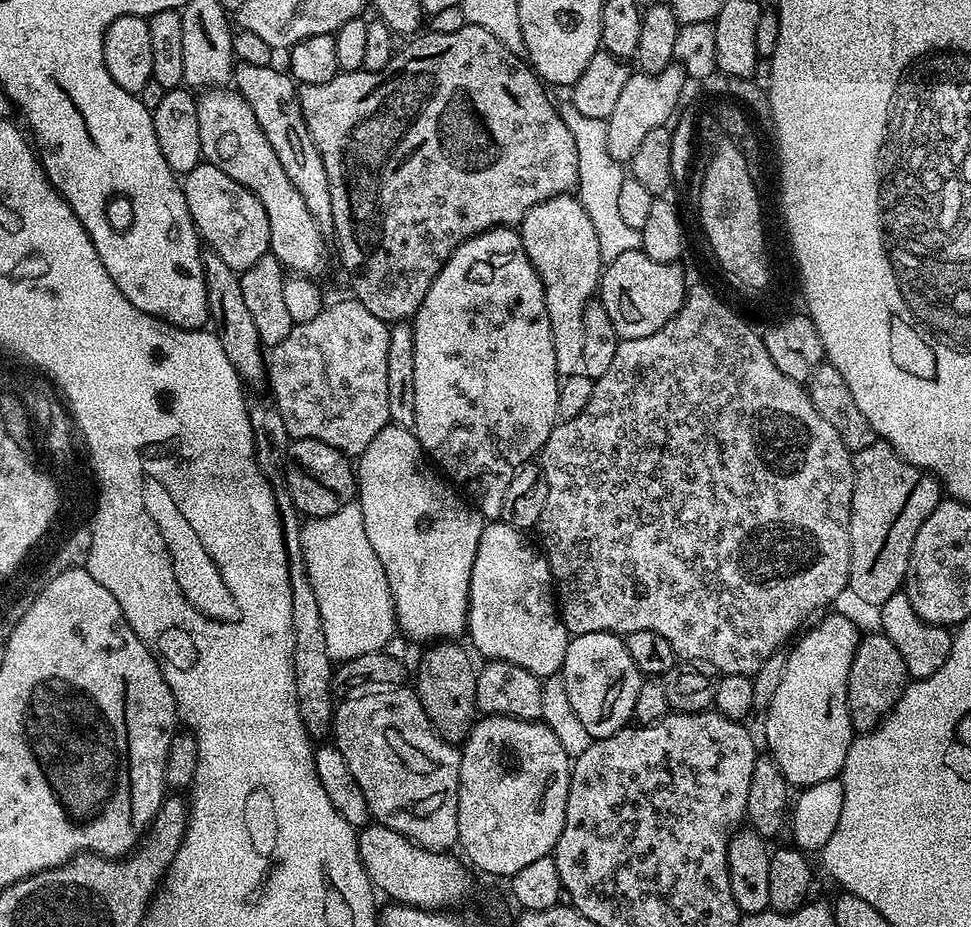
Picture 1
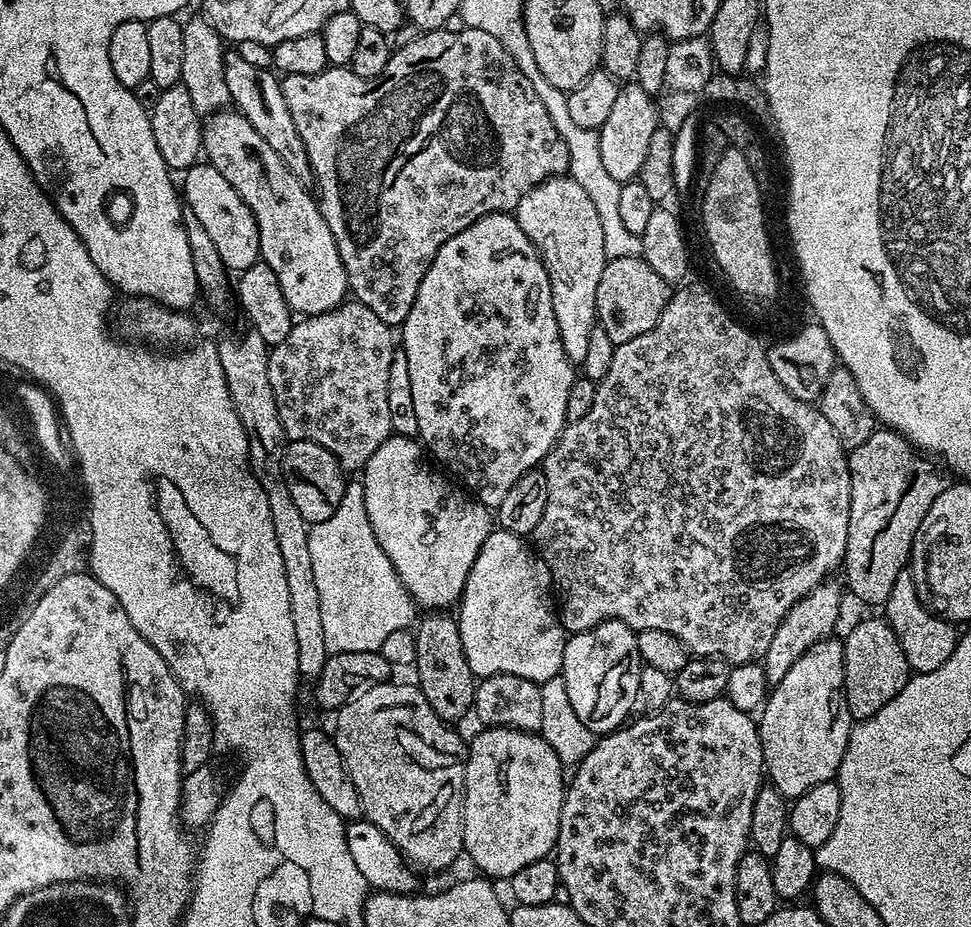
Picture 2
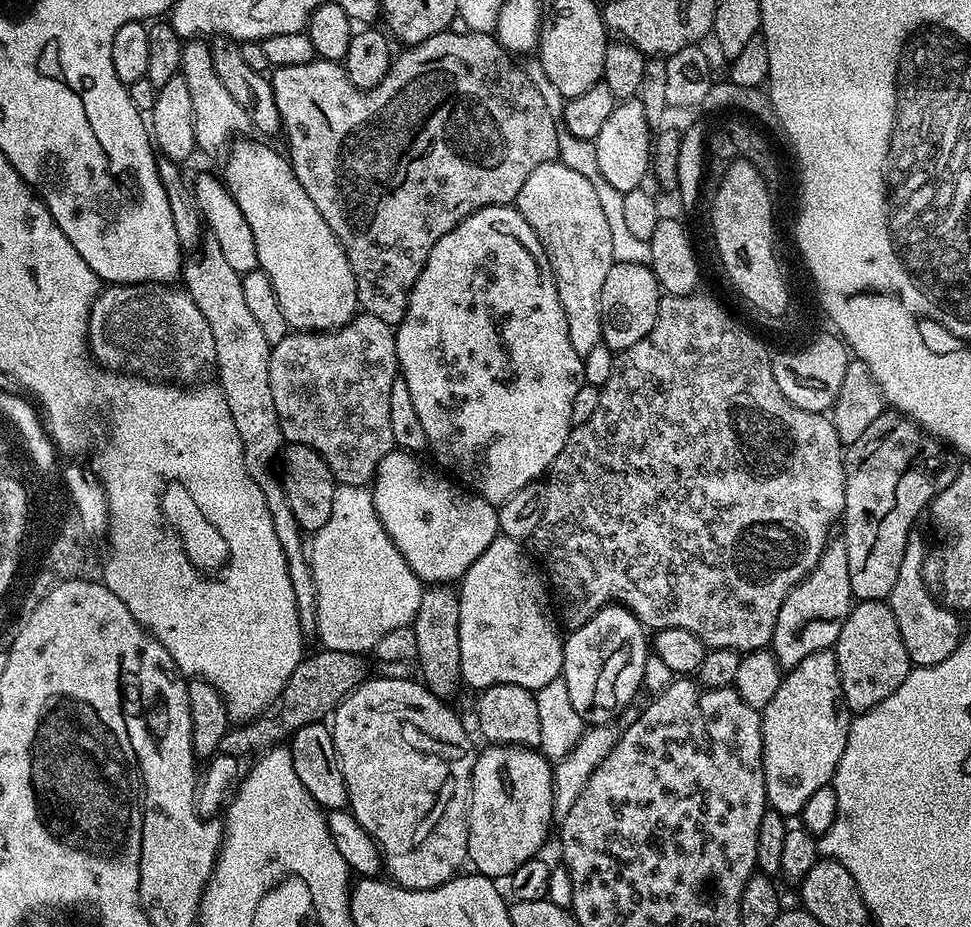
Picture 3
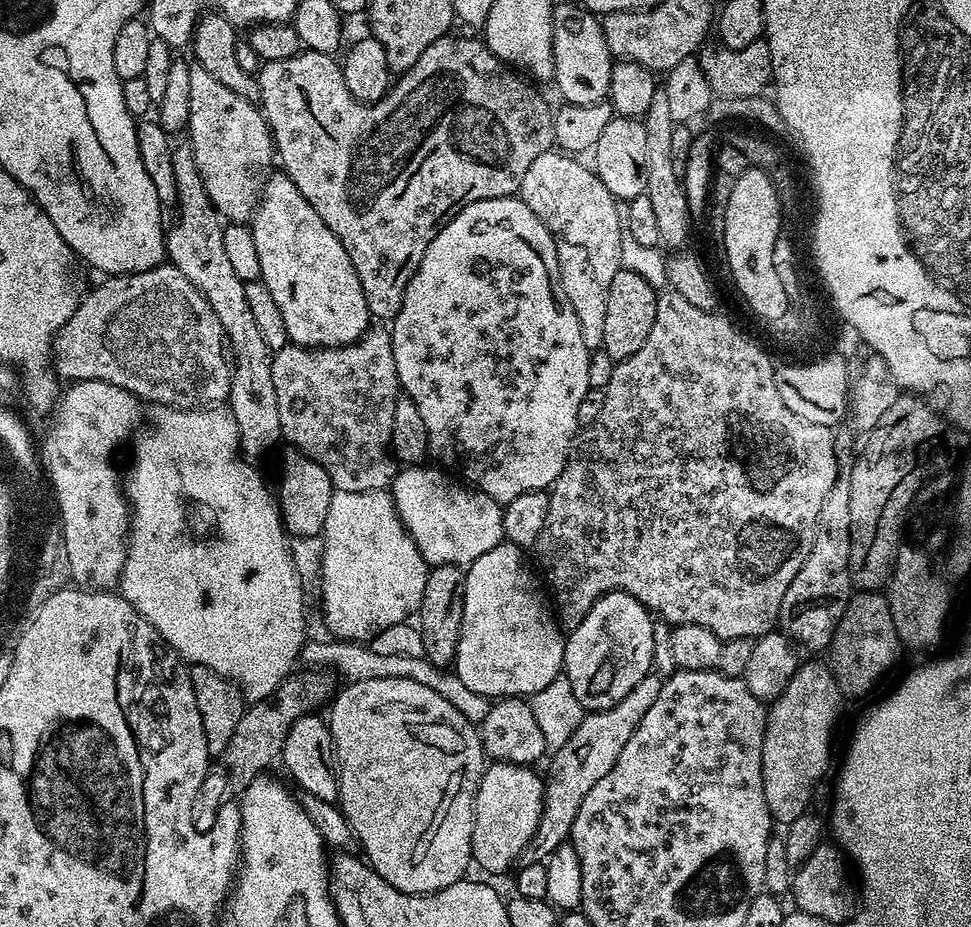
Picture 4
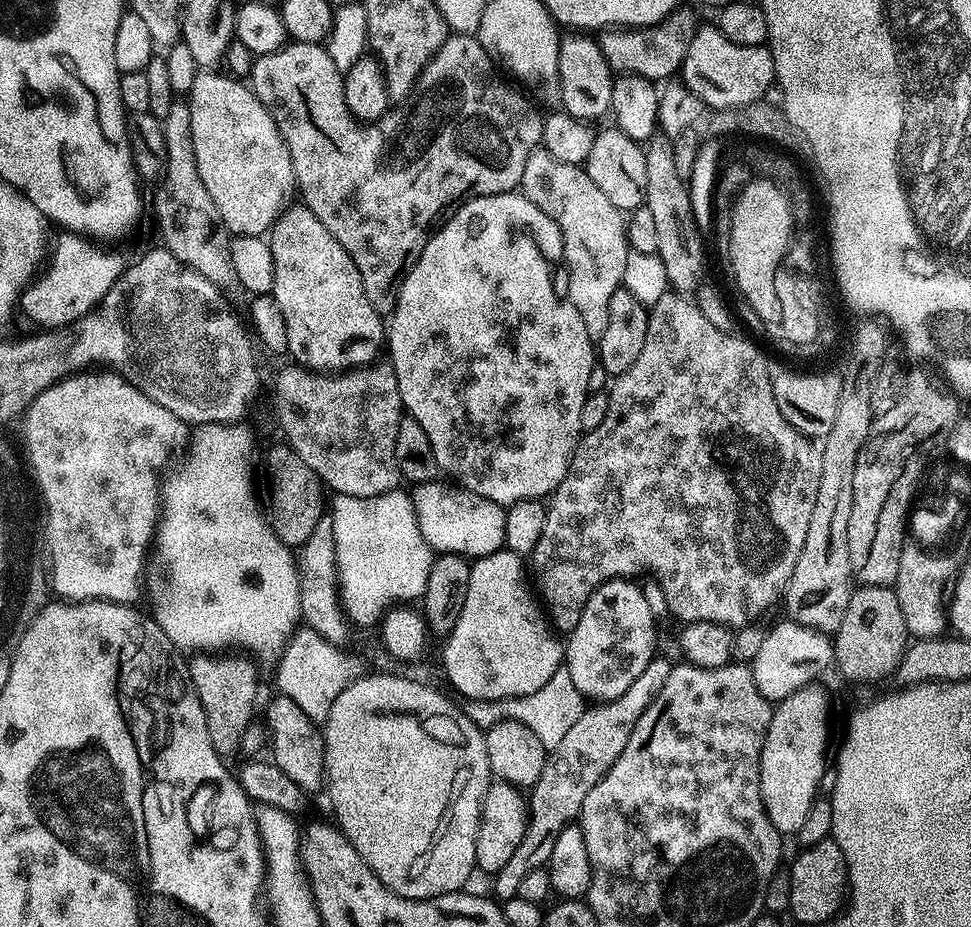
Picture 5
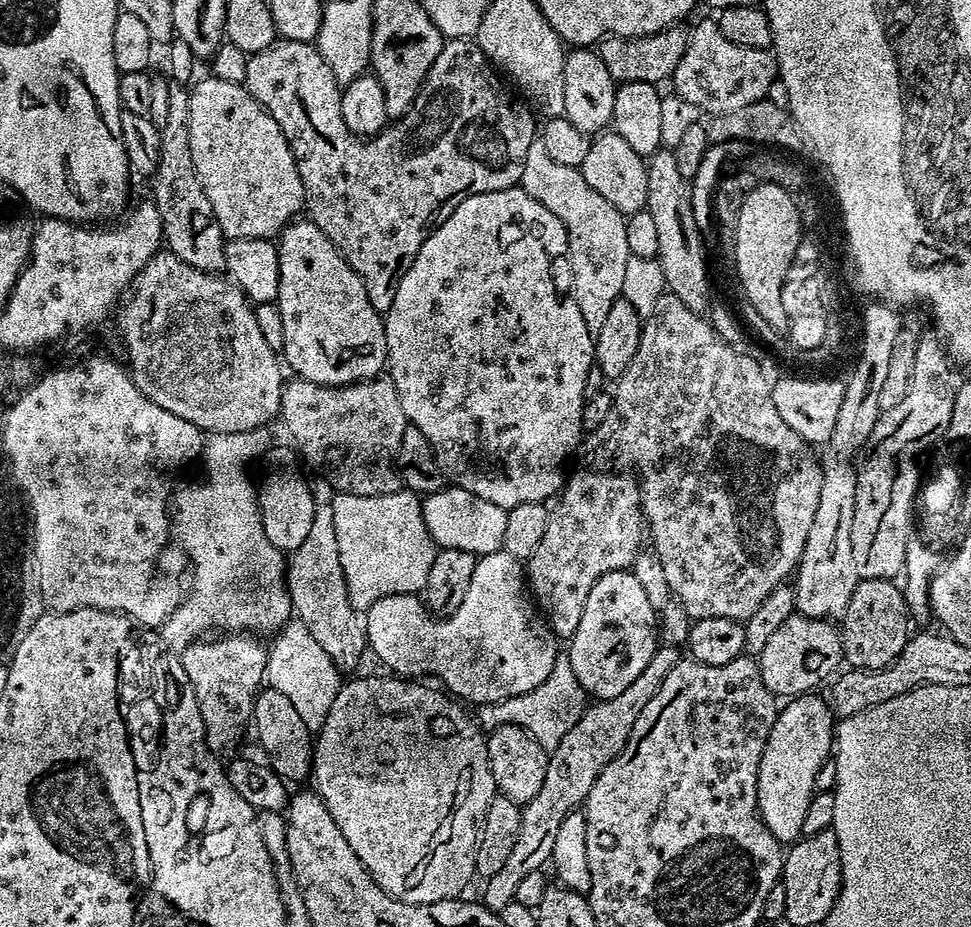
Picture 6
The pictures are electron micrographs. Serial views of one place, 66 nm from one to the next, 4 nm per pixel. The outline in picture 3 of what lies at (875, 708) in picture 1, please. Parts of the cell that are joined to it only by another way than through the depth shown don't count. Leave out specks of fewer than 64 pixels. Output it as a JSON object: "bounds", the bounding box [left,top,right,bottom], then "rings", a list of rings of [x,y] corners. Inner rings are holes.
{"bounds":[834,600,914,714],"rings":[[[862,600],[853,603],[846,622],[842,622],[842,630],[836,639],[834,651],[844,701],[849,713],[852,714],[869,712],[874,706],[878,706],[878,702],[890,698],[890,694],[894,694],[894,690],[898,690],[898,686],[906,682],[909,672],[914,667],[906,654],[906,646],[902,646],[902,634],[898,634],[898,622],[894,622],[894,614],[883,600]]]}

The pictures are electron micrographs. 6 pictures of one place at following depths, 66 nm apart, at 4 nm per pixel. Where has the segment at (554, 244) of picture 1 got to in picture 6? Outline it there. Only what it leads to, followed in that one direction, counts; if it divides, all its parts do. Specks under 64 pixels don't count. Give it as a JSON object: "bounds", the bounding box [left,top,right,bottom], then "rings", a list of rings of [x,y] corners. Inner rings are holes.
{"bounds":[519,142,632,334],"rings":[[[533,142],[526,154],[519,187],[530,194],[530,198],[542,202],[568,232],[566,261],[572,267],[571,299],[575,300],[578,310],[582,310],[582,318],[590,331],[594,334],[602,330],[610,306],[621,299],[626,262],[632,255],[630,246],[626,246],[625,213],[610,206],[610,202],[586,182],[579,168],[561,166],[549,158],[539,142]]]}

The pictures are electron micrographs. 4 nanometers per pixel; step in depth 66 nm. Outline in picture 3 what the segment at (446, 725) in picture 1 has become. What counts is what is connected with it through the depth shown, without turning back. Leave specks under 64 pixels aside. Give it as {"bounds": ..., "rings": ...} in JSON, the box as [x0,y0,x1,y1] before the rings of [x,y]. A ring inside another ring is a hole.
{"bounds":[410,582,462,698],"rings":[[[441,582],[425,587],[418,614],[412,619],[410,633],[416,643],[416,660],[420,663],[419,679],[435,696],[449,698],[462,688],[460,667],[460,592]]]}

